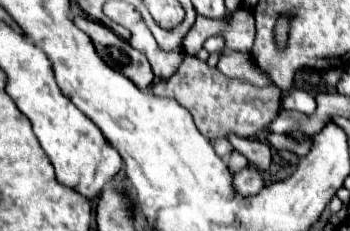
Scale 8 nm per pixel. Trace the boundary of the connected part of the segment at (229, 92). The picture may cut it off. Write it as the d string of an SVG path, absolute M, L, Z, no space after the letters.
M186 54L178 72L168 80L158 80L152 86L152 92L156 96L174 98L180 106L184 106L192 114L198 130L208 140L226 138L226 130L234 130L236 134L242 134L246 138L258 134L276 118L282 100L282 92L278 90L278 86L270 84L266 88L260 88L250 82L224 76L218 68L210 68L190 54Z

